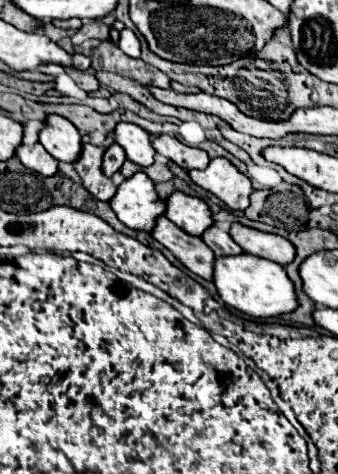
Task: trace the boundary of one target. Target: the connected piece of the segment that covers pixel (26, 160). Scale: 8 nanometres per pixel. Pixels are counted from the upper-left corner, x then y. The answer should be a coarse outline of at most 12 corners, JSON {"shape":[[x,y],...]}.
{"shape":[[20,144],[16,158],[42,176],[54,176],[58,162],[42,148]]}

